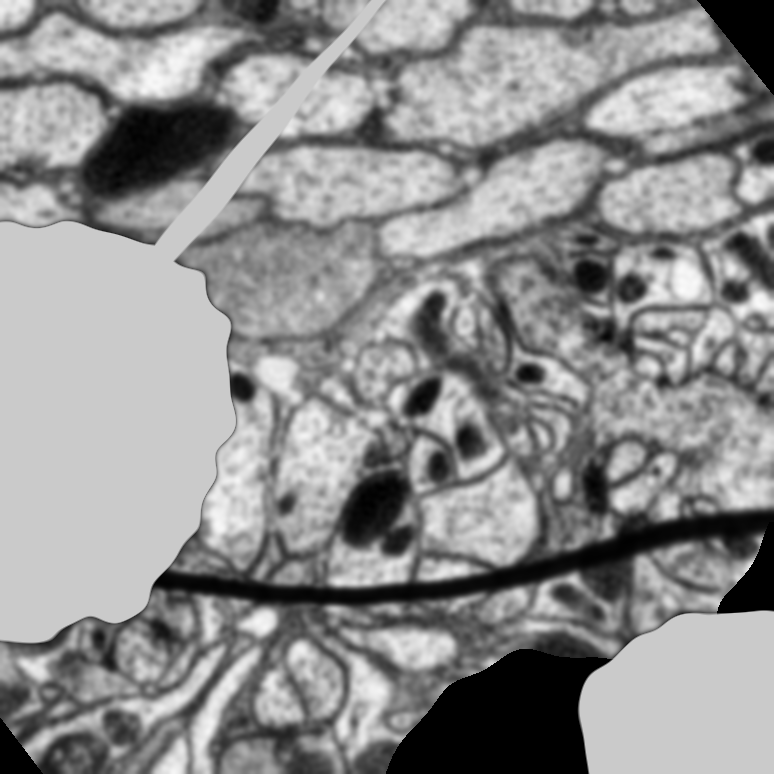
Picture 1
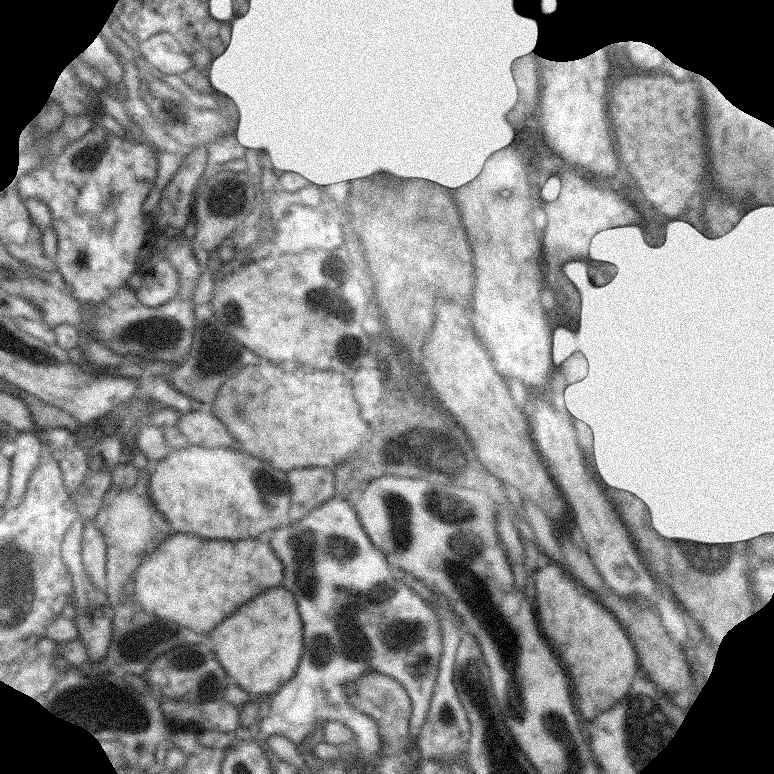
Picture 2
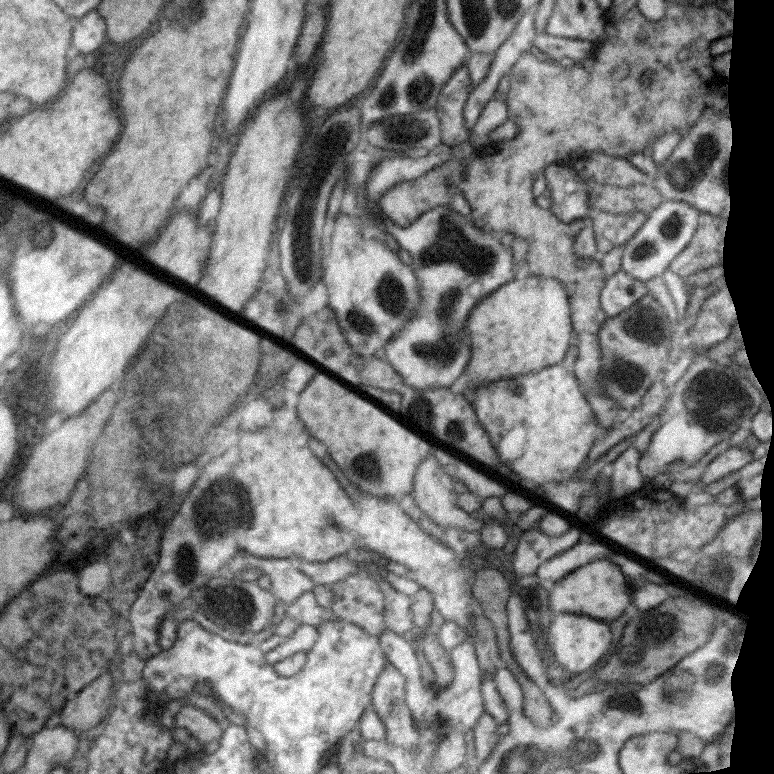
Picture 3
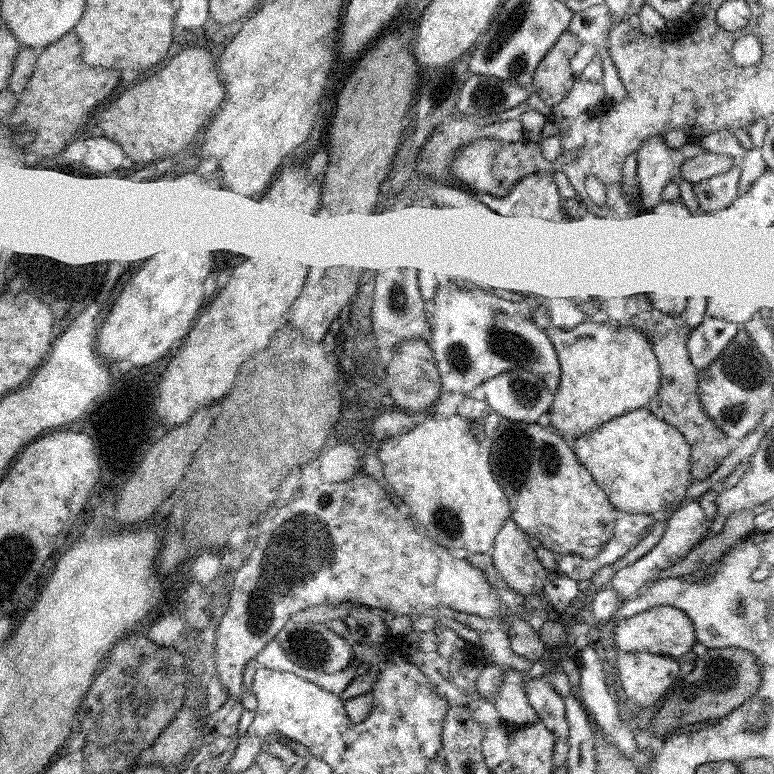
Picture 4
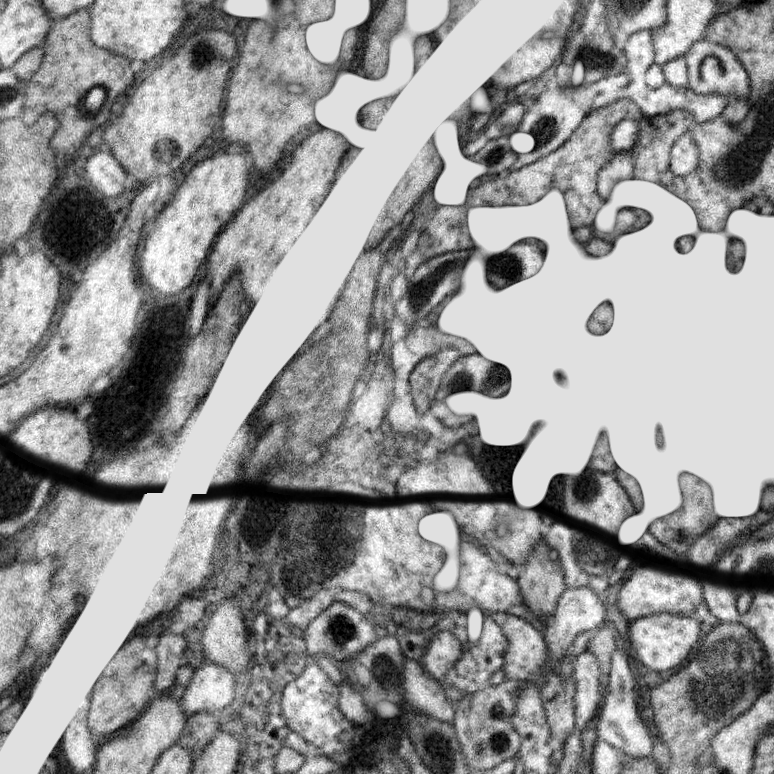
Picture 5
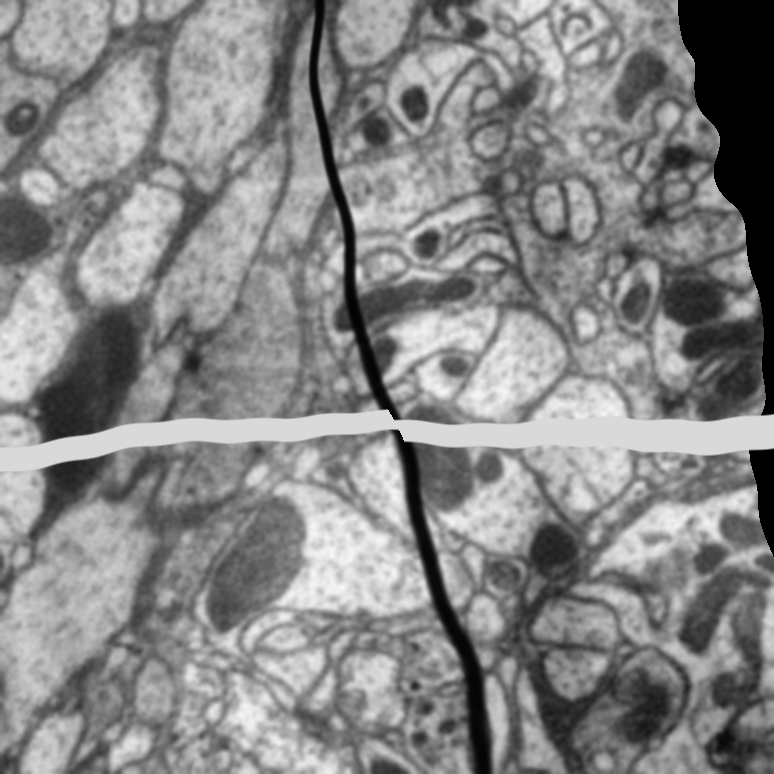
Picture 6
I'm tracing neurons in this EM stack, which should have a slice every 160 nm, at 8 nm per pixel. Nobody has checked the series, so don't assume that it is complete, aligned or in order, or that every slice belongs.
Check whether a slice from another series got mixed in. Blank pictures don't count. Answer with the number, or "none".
none

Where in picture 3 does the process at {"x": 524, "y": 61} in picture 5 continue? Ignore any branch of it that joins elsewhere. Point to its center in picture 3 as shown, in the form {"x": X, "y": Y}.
{"x": 366, "y": 12}

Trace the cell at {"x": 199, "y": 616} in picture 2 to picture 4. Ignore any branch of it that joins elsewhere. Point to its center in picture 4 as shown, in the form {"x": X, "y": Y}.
{"x": 644, "y": 462}

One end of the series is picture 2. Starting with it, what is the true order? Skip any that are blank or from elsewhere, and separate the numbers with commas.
2, 3, 4, 1, 6, 5

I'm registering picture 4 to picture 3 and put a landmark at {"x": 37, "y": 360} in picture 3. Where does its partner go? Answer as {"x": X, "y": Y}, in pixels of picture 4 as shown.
{"x": 110, "y": 408}

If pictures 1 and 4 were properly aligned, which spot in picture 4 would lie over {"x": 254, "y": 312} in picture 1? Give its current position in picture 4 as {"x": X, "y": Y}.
{"x": 292, "y": 447}

